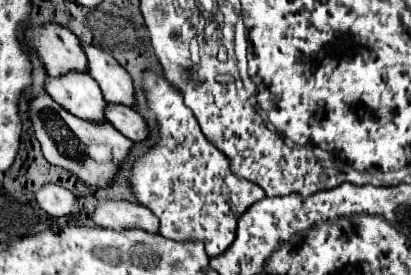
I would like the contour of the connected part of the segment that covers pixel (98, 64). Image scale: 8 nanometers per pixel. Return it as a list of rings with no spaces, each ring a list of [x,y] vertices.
[[[85,45],[83,49],[89,59],[89,75],[99,83],[103,97],[109,103],[119,103],[133,107],[135,105],[135,87],[131,75],[105,51]]]

